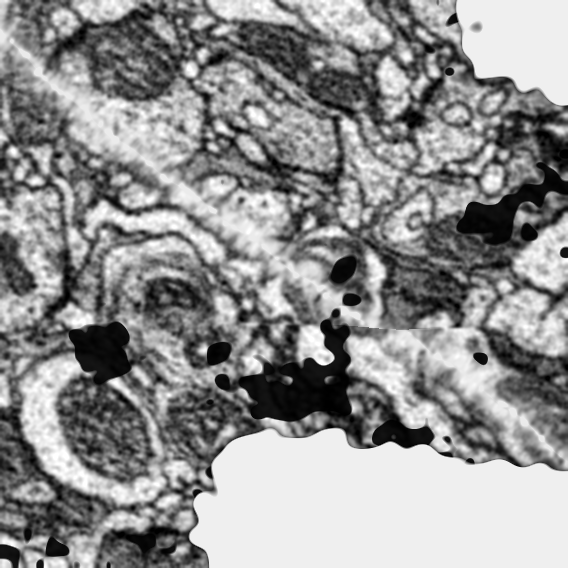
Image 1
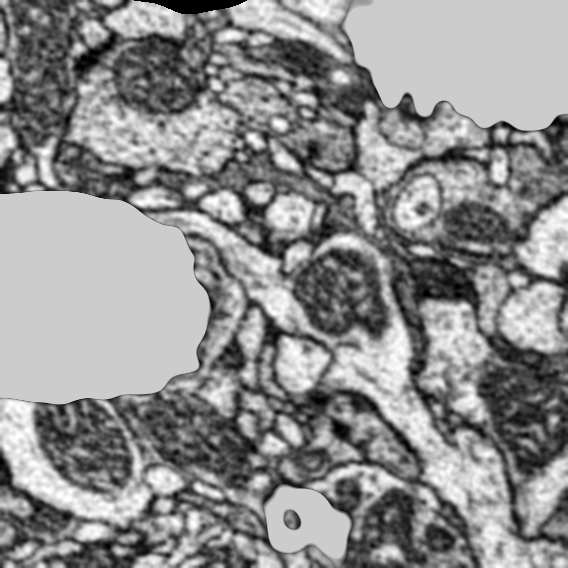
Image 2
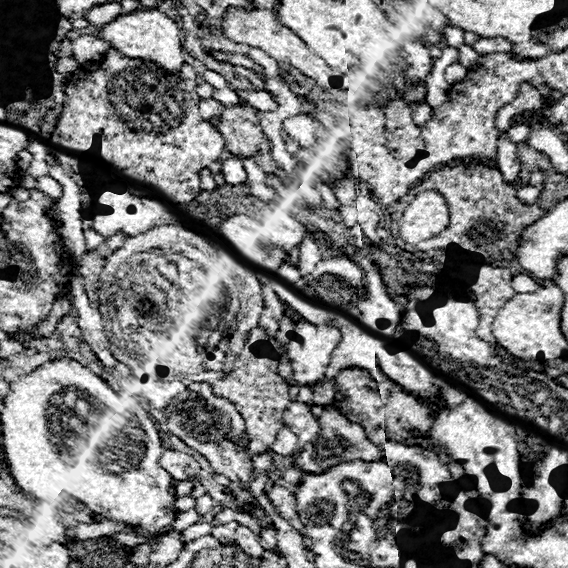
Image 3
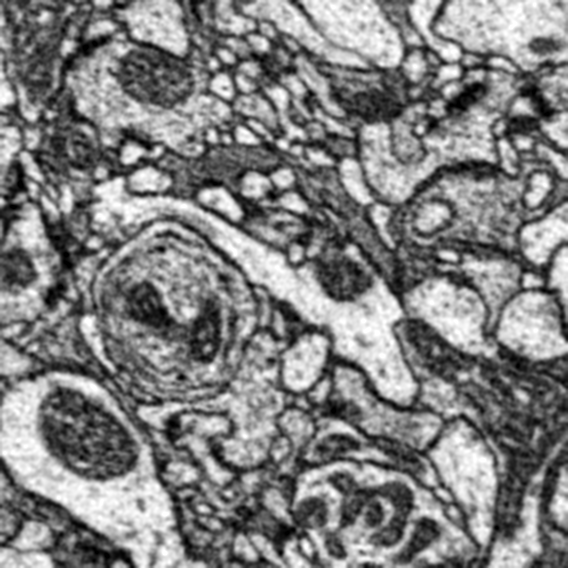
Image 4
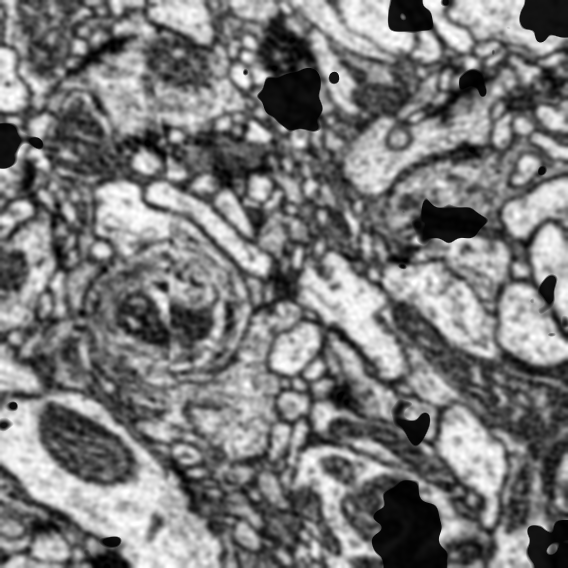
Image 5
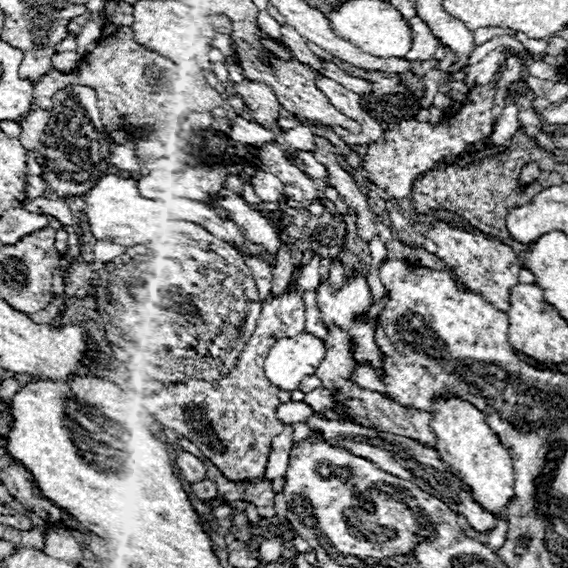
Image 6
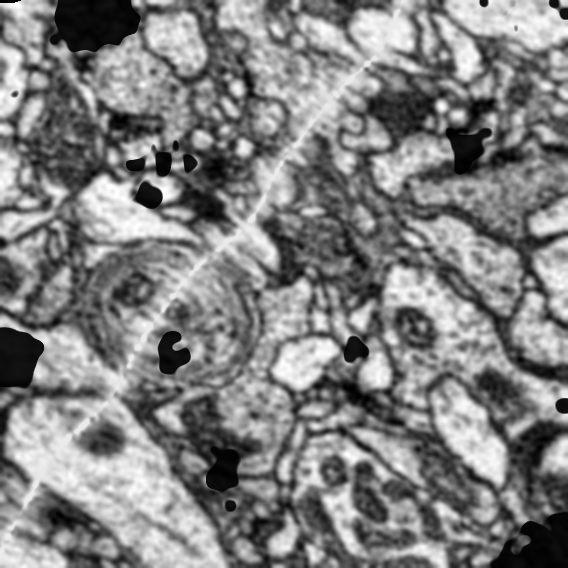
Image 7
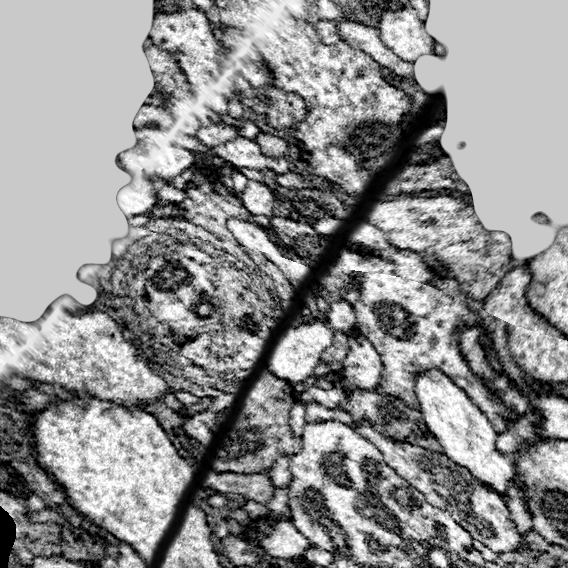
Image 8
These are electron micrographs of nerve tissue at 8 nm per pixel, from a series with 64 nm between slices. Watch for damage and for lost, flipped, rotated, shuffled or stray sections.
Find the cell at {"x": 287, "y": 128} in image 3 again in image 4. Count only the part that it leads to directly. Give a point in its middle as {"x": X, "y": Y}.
{"x": 336, "y": 127}

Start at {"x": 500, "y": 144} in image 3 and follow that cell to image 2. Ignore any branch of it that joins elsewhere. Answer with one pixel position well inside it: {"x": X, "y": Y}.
{"x": 499, "y": 168}

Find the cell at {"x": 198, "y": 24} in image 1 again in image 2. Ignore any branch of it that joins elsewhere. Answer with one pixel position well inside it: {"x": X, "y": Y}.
{"x": 229, "y": 35}

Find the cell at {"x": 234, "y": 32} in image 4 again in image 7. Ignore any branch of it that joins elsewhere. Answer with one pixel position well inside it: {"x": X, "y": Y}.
{"x": 304, "y": 82}

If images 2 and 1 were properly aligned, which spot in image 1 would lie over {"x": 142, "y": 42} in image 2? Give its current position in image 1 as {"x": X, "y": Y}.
{"x": 121, "y": 29}

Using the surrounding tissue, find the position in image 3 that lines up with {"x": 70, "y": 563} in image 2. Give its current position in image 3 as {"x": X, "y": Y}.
{"x": 84, "y": 548}

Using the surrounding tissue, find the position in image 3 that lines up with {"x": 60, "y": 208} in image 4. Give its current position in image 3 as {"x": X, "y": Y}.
{"x": 62, "y": 206}

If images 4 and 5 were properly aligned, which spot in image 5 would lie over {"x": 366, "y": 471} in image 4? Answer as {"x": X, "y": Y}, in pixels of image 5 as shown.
{"x": 363, "y": 462}

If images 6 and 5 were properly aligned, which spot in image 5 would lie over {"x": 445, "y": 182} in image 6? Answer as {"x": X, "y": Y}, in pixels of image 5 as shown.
{"x": 433, "y": 177}

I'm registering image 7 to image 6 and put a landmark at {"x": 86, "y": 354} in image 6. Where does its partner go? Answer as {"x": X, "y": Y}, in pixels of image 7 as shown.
{"x": 76, "y": 362}

